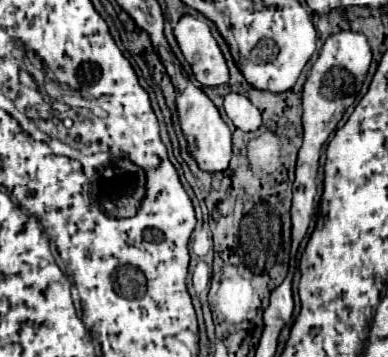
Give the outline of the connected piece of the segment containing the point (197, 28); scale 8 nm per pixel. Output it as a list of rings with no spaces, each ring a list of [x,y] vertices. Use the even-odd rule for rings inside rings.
[[[183,16],[175,28],[175,38],[181,46],[185,60],[191,64],[195,78],[203,86],[229,82],[227,60],[205,20]]]

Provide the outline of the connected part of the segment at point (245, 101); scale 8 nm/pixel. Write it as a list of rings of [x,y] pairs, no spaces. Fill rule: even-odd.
[[[229,94],[225,98],[225,112],[231,118],[231,122],[247,132],[259,130],[261,126],[261,112],[251,104],[249,98],[241,94]]]

